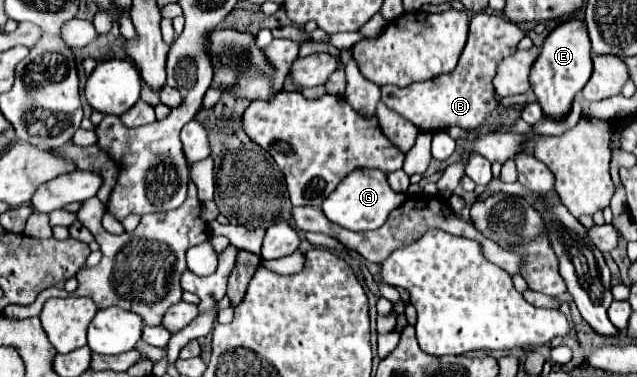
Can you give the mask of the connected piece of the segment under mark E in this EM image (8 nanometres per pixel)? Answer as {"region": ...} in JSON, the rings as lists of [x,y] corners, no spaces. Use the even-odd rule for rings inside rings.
{"region":[[[568,19],[562,25],[556,25],[546,37],[538,59],[530,69],[530,85],[532,91],[542,105],[544,113],[550,117],[562,117],[568,113],[574,95],[582,91],[592,75],[592,57],[590,57],[590,39],[586,33],[586,25],[580,19]]]}

